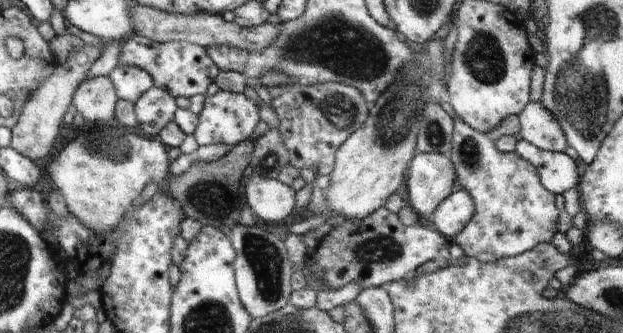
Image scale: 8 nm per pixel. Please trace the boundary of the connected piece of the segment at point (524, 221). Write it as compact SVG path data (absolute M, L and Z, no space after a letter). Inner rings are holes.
M460 117L454 120L450 159L458 174L457 187L470 193L474 214L455 236L465 256L485 263L523 255L540 243L550 243L558 234L559 207L545 189L535 165L516 153L500 152L487 134L468 126Z

